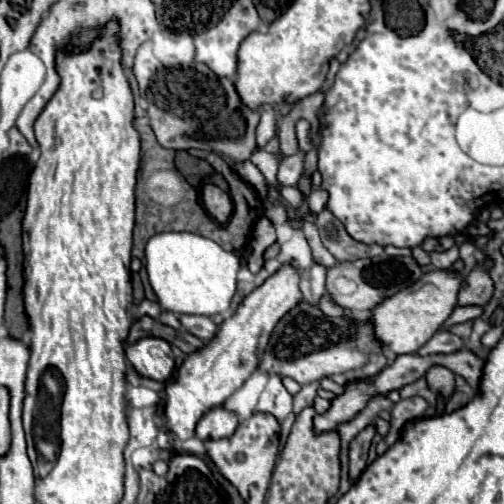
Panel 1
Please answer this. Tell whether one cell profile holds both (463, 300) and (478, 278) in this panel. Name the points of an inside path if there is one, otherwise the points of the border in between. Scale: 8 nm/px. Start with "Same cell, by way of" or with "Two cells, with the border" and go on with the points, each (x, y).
Same cell, by way of (474, 289)

